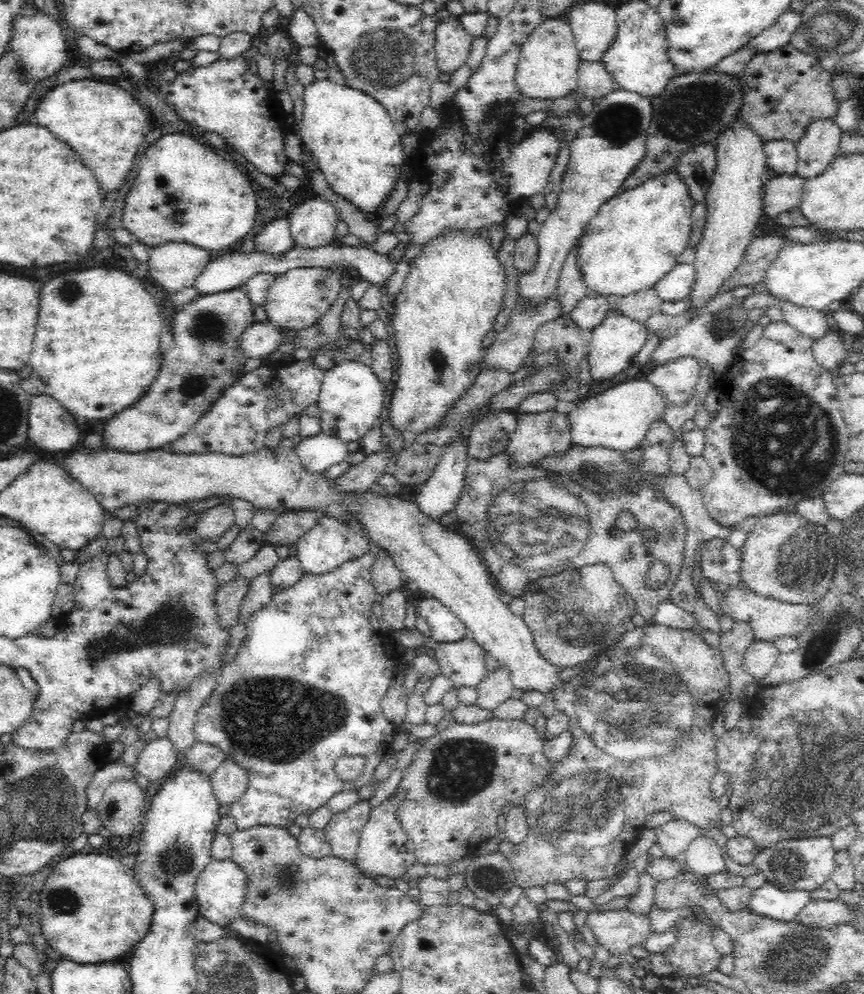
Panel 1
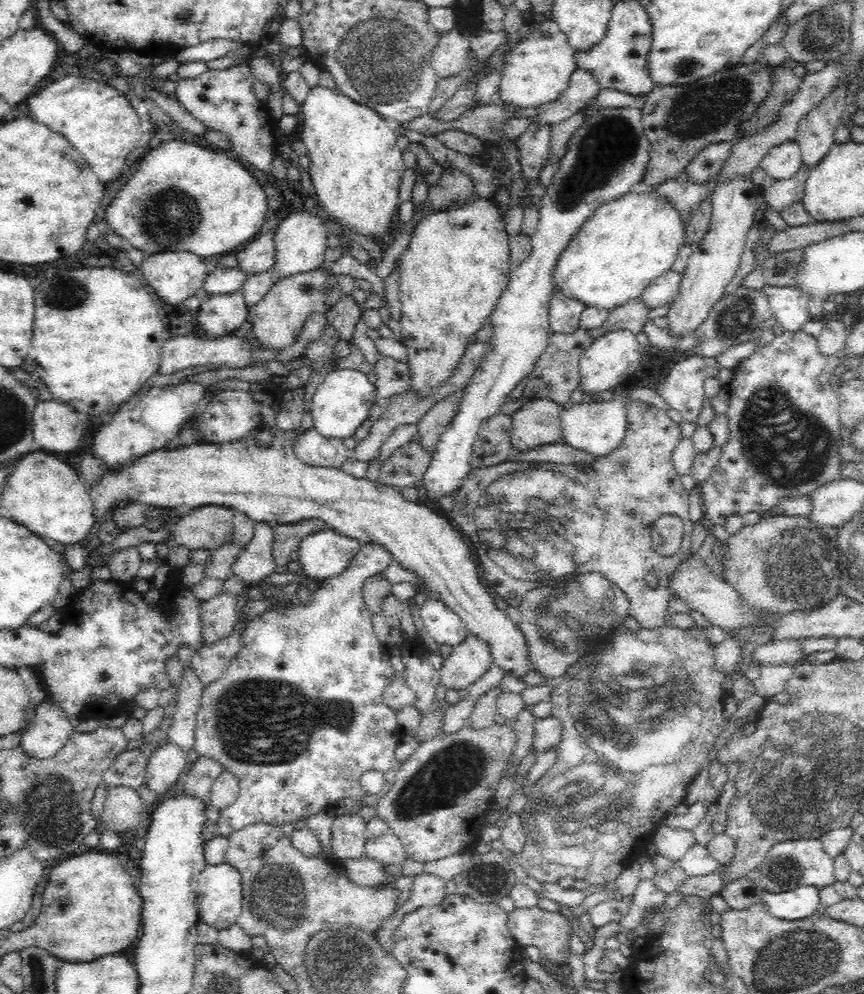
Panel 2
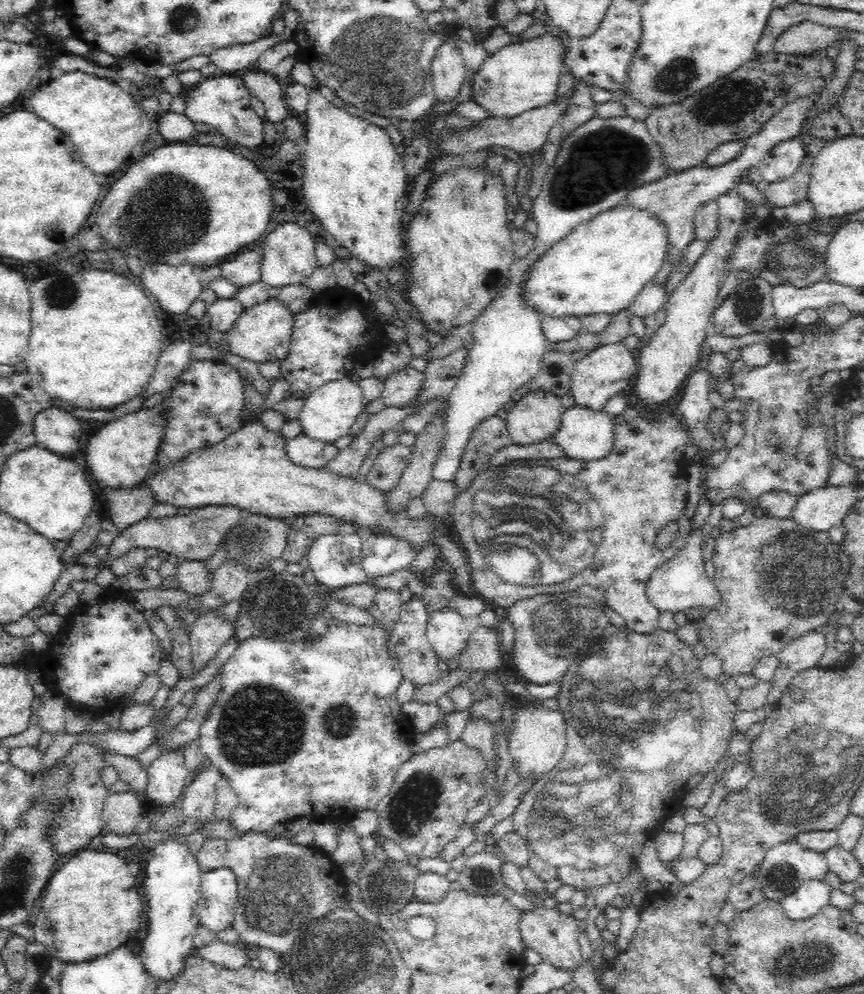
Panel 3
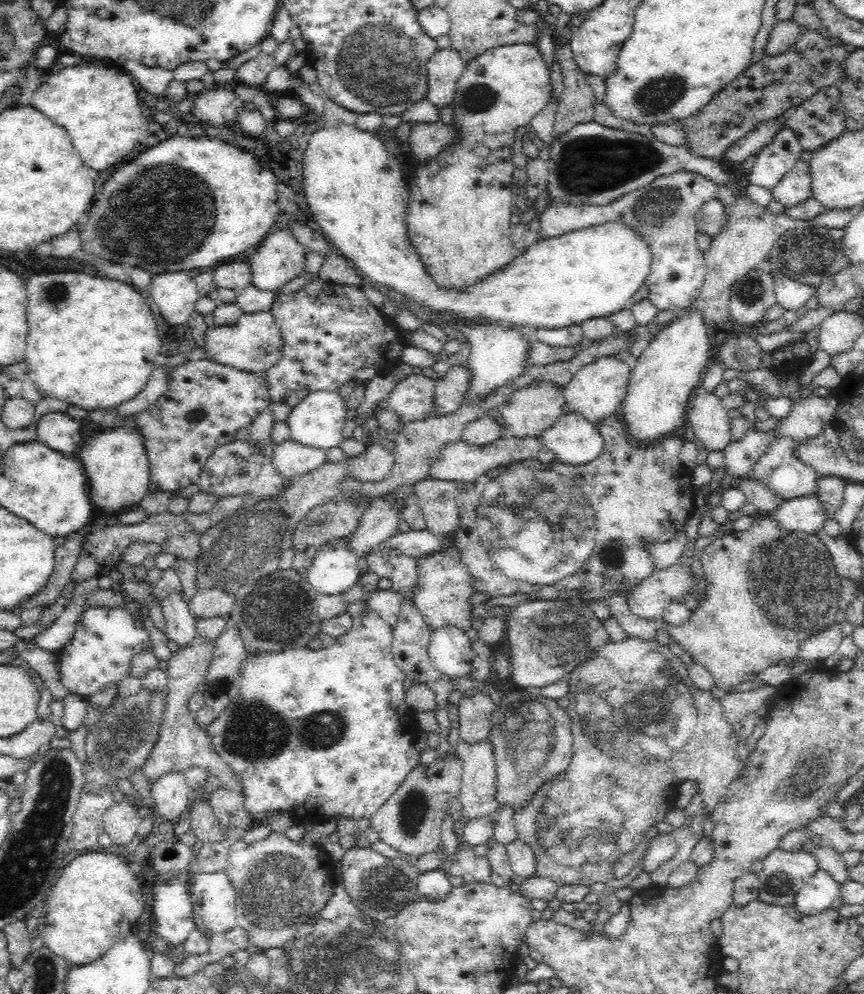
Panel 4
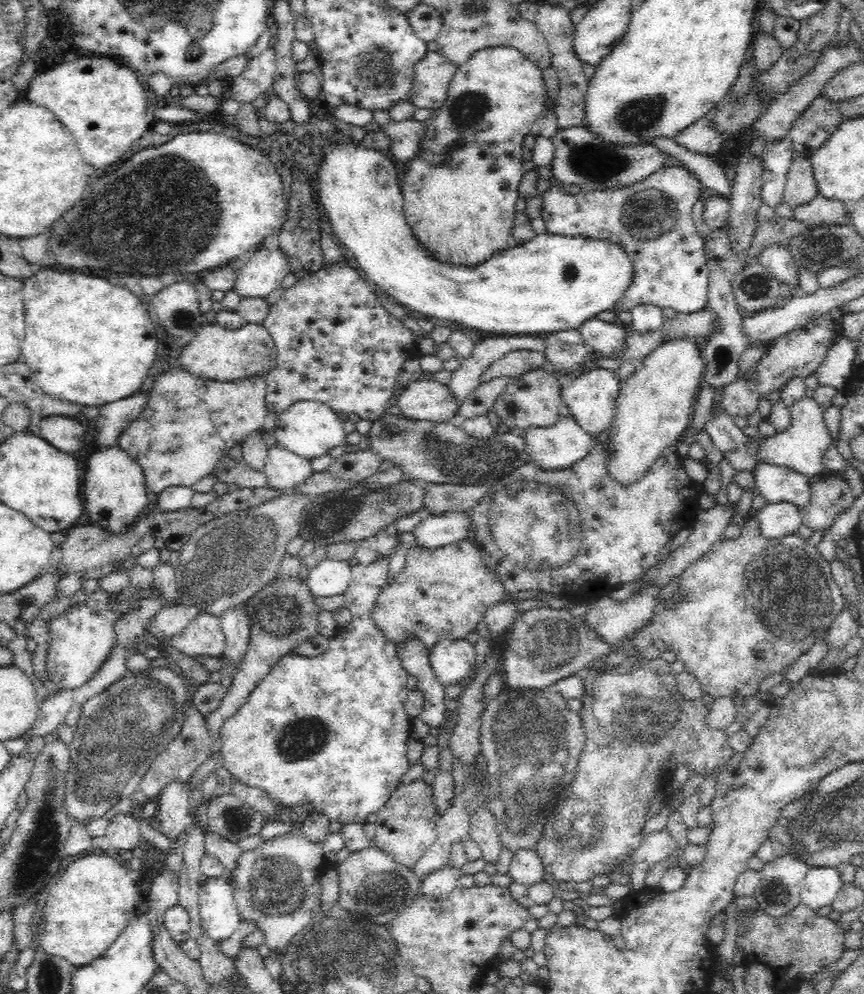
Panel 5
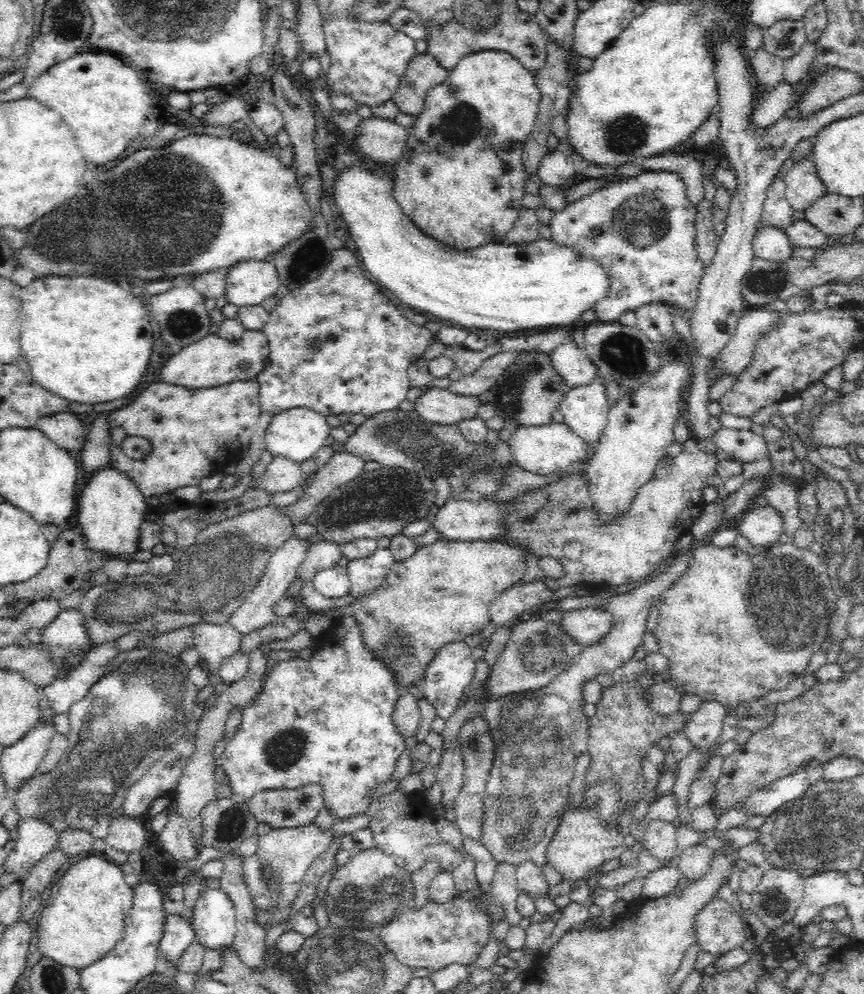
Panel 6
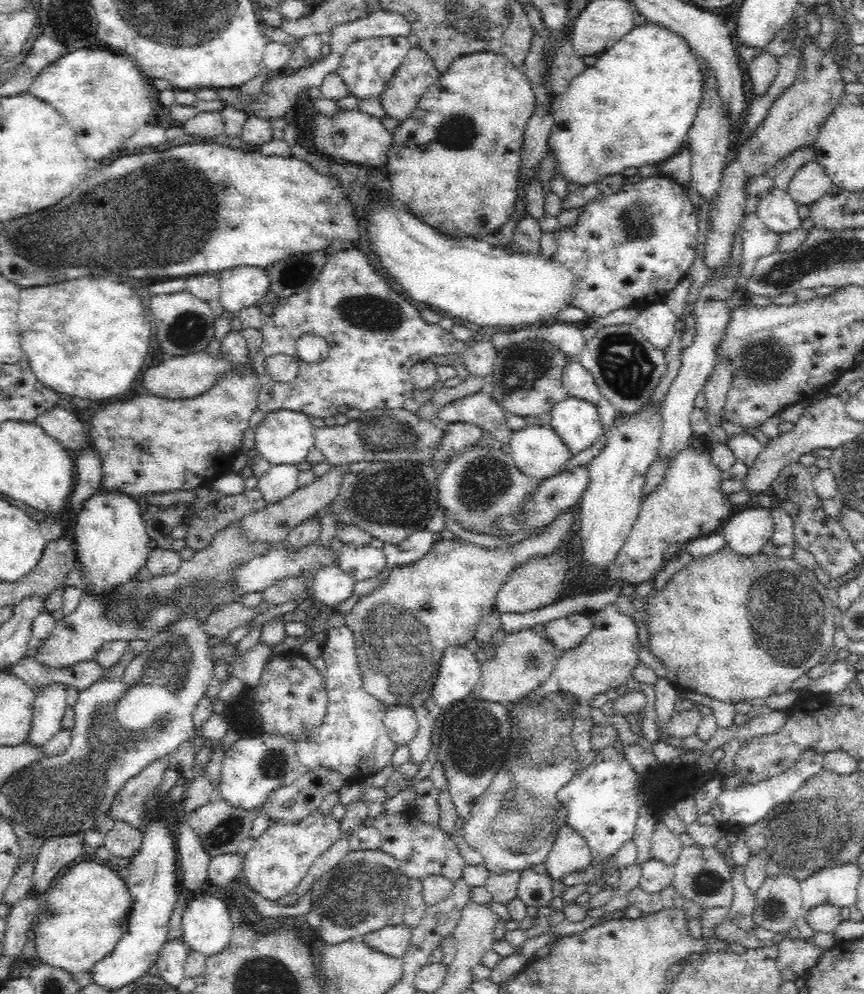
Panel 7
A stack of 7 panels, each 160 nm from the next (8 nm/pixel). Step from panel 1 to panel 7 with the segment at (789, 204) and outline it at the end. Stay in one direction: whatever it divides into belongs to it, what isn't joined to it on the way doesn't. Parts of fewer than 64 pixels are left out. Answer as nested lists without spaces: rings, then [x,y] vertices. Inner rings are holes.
[[[812,160],[806,162],[794,174],[787,191],[796,204],[804,204],[804,206],[809,207],[822,195],[825,195],[832,187],[832,181],[824,173],[822,166],[818,164],[818,161]]]

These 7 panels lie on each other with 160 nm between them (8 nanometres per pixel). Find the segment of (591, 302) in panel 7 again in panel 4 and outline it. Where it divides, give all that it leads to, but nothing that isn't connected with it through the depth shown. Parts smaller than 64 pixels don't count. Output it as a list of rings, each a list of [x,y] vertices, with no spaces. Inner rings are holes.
[[[680,171],[668,177],[656,178],[655,182],[624,194],[606,206],[556,204],[552,208],[541,209],[538,217],[541,229],[538,234],[541,238],[559,237],[596,223],[622,219],[642,233],[654,253],[650,276],[644,284],[649,290],[648,299],[652,299],[658,310],[677,313],[697,300],[705,281],[706,262],[703,253],[696,247],[696,236],[699,233],[696,214],[705,202],[718,198],[718,188],[716,183],[697,172]]]

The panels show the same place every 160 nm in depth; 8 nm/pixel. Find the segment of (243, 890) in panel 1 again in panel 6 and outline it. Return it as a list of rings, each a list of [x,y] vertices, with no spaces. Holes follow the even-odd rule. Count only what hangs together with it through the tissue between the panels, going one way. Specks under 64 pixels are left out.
[[[204,888],[194,906],[191,926],[205,948],[221,950],[233,943],[237,932],[235,904],[221,888]]]

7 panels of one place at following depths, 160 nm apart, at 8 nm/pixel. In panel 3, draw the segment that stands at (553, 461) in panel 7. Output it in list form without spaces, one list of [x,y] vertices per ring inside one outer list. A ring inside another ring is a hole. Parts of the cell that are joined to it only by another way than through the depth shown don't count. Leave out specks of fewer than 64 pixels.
[[[572,406],[562,414],[560,428],[553,436],[552,442],[558,444],[567,455],[567,458],[576,460],[600,460],[610,455],[614,443],[615,418],[606,414],[604,410],[593,410],[586,406]]]

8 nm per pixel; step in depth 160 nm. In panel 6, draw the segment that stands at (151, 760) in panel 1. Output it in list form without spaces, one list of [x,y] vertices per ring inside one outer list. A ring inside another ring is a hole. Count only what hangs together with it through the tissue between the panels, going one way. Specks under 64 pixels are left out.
[[[174,807],[168,813],[168,823],[159,833],[158,839],[164,844],[164,850],[170,858],[178,862],[178,866],[195,859],[199,853],[194,851],[193,838],[190,836],[189,826]]]

